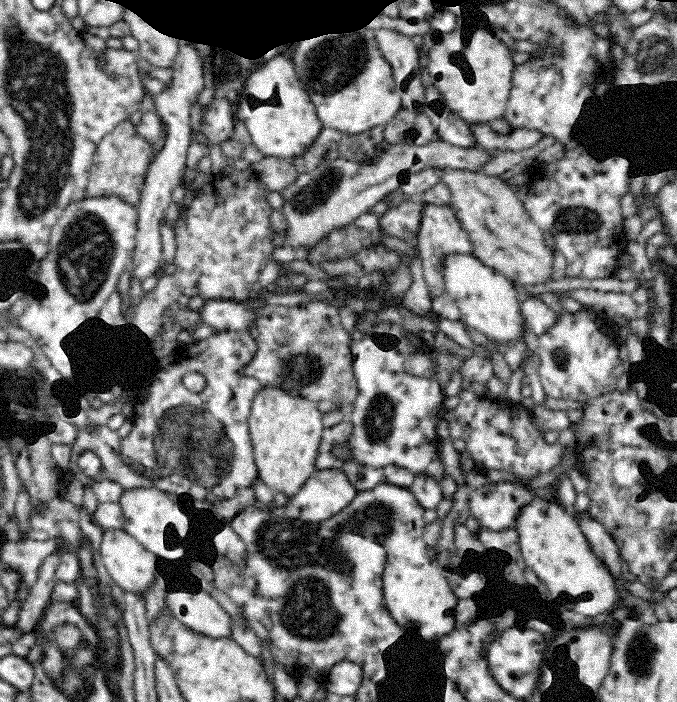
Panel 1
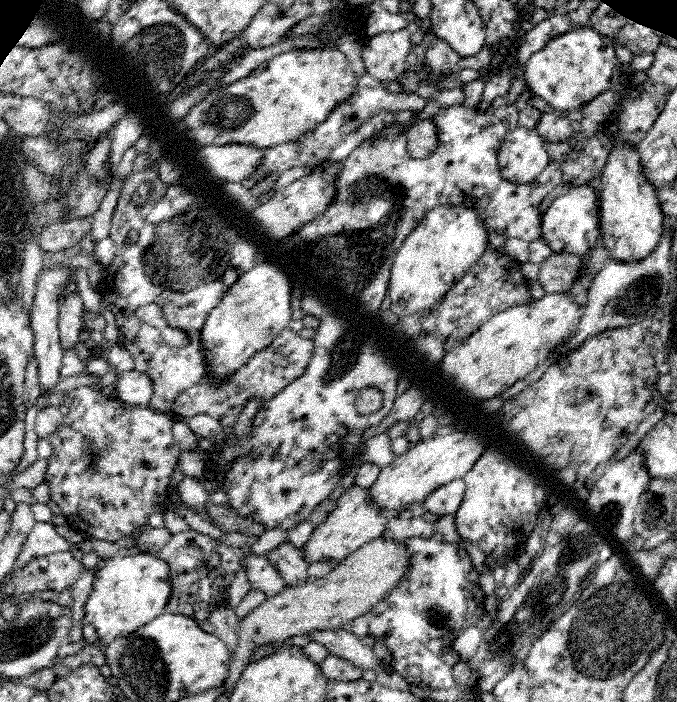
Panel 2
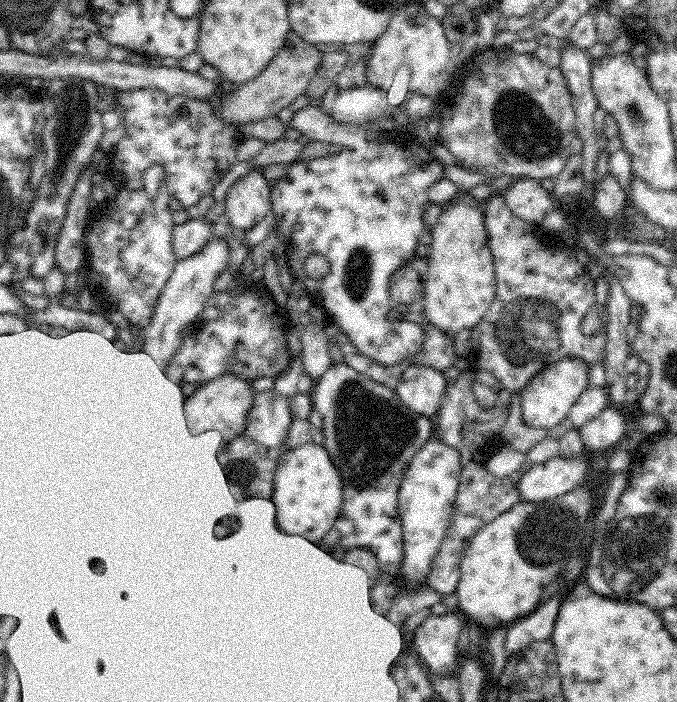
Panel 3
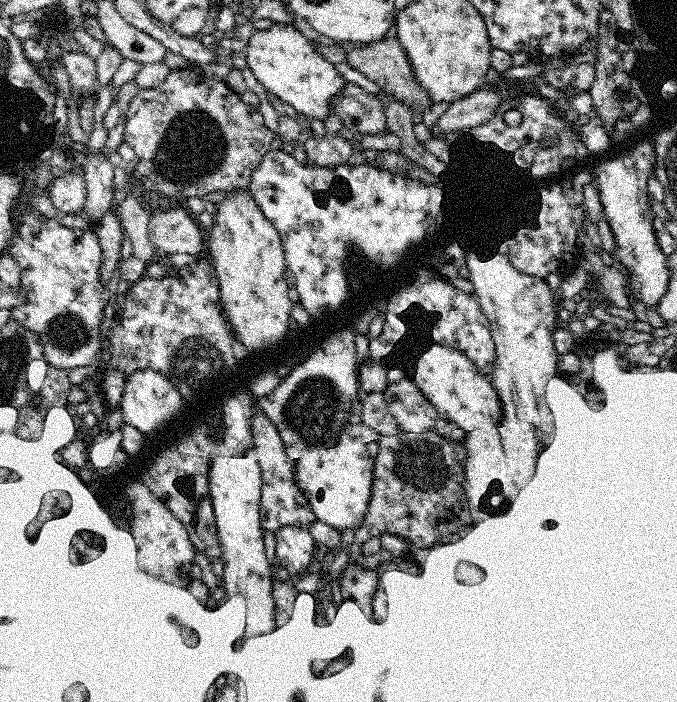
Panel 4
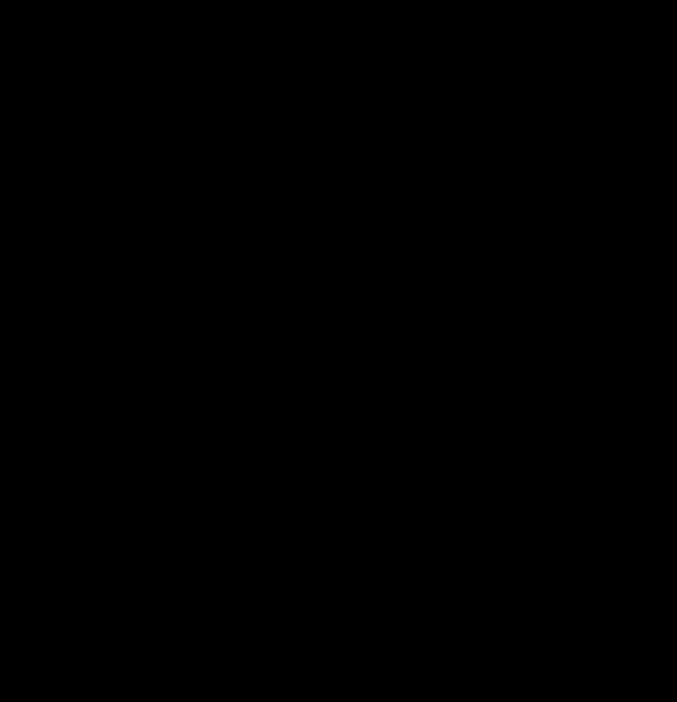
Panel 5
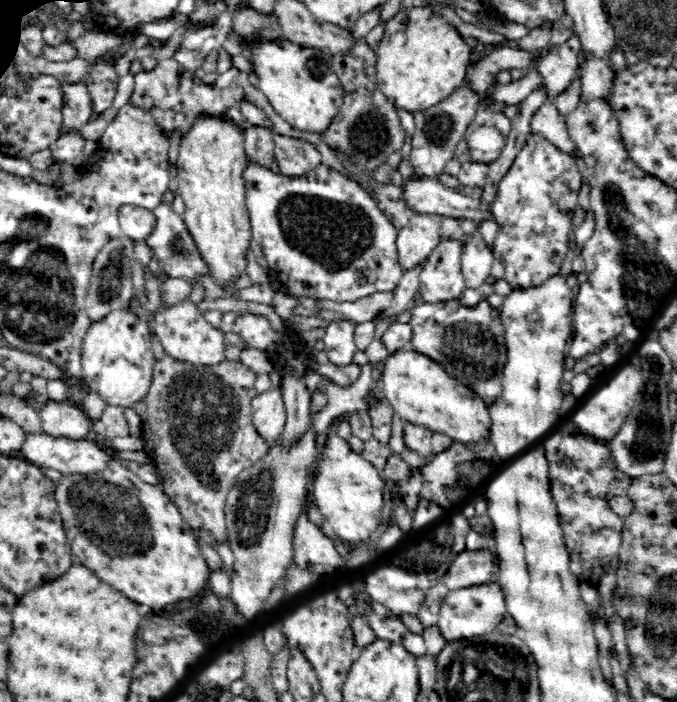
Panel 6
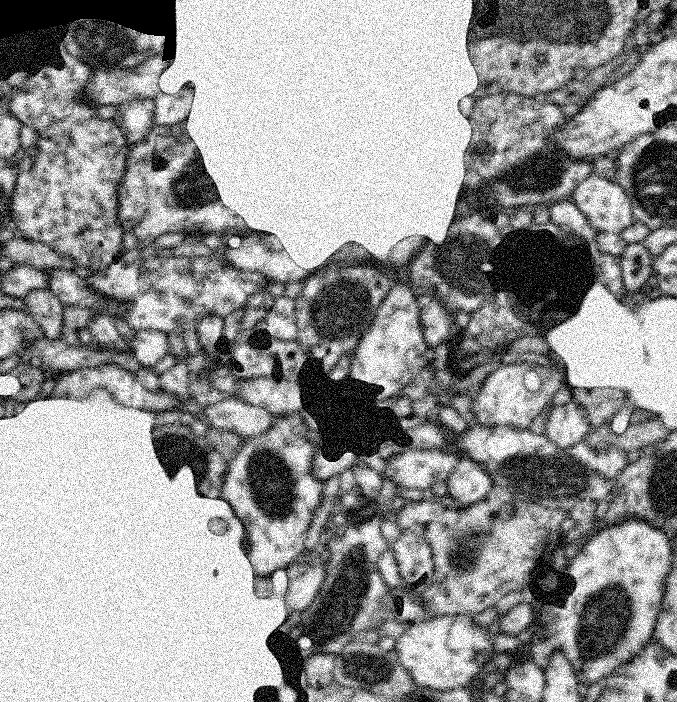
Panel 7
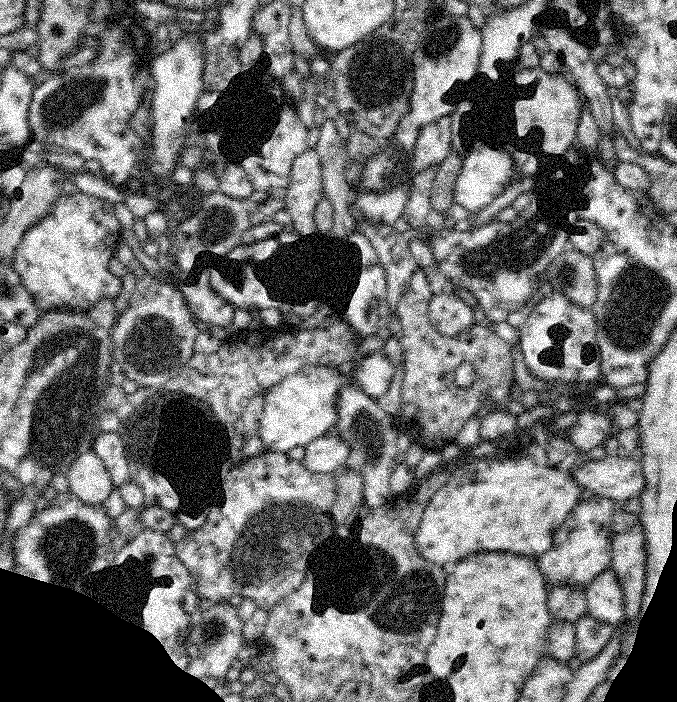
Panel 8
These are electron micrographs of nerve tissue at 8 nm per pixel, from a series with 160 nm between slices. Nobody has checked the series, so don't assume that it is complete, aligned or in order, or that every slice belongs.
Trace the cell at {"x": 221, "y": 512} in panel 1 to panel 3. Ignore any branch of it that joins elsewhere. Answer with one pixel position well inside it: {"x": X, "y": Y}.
{"x": 420, "y": 388}

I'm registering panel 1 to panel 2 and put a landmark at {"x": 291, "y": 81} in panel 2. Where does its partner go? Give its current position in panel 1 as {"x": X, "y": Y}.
{"x": 200, "y": 685}

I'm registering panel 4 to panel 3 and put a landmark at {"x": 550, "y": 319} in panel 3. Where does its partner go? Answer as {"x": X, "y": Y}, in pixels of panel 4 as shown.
{"x": 167, "y": 357}

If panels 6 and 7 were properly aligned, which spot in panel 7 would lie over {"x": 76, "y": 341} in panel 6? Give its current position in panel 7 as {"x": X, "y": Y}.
{"x": 453, "y": 684}

